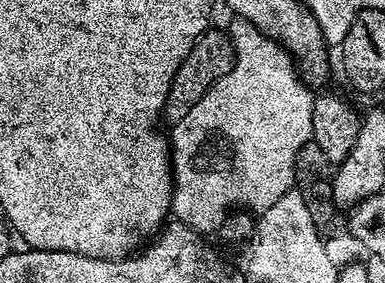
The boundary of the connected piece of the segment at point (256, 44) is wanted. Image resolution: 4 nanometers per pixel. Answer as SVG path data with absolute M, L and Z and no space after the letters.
M237 18L227 28L233 42L234 68L217 80L171 131L171 167L173 170L173 202L171 212L180 223L199 233L215 233L234 210L260 214L279 202L294 187L295 154L299 146L313 139L311 110L314 93L299 75L295 61L277 41L266 36L251 22Z

